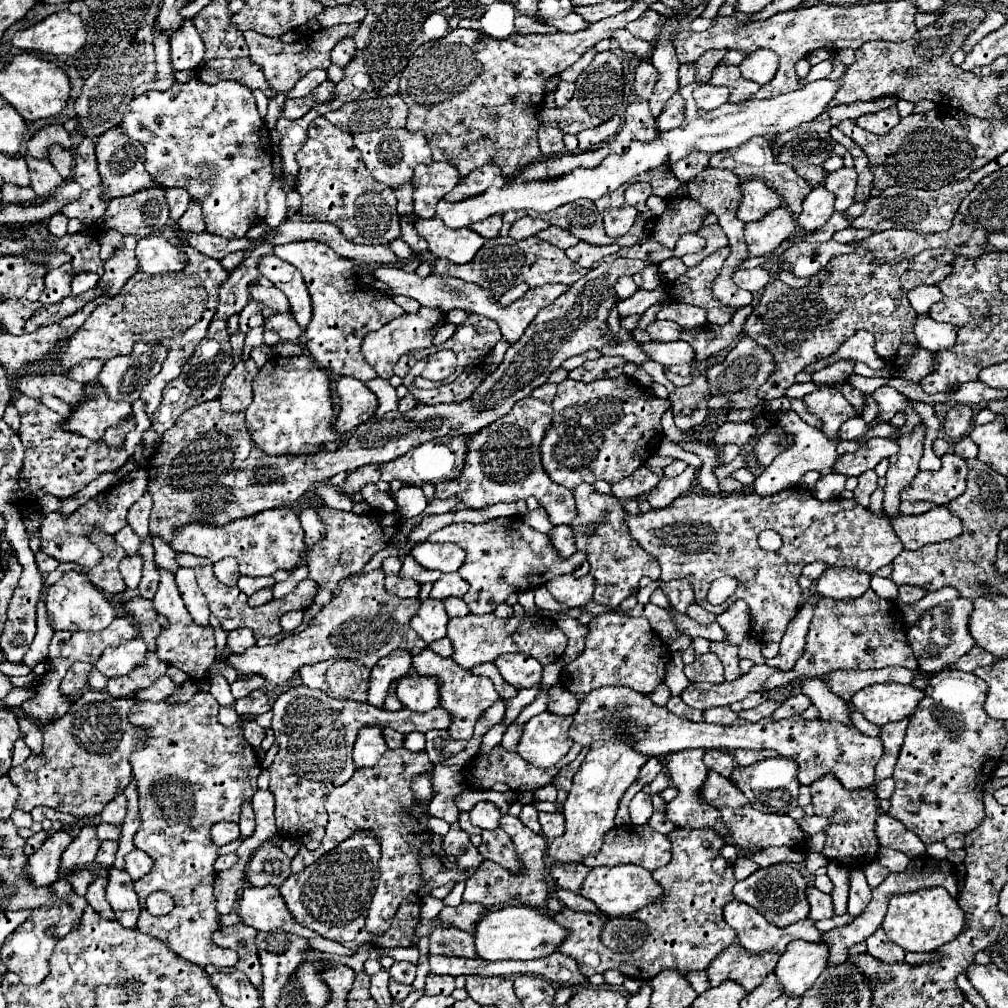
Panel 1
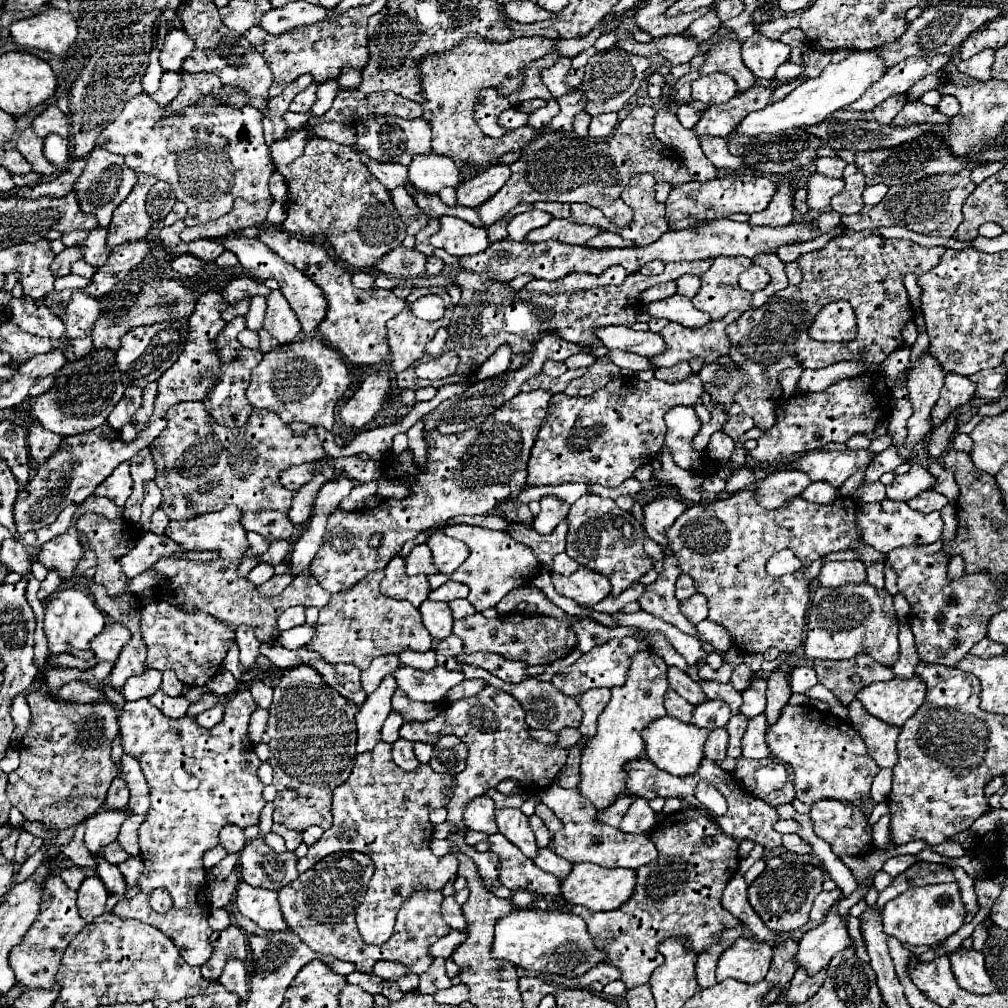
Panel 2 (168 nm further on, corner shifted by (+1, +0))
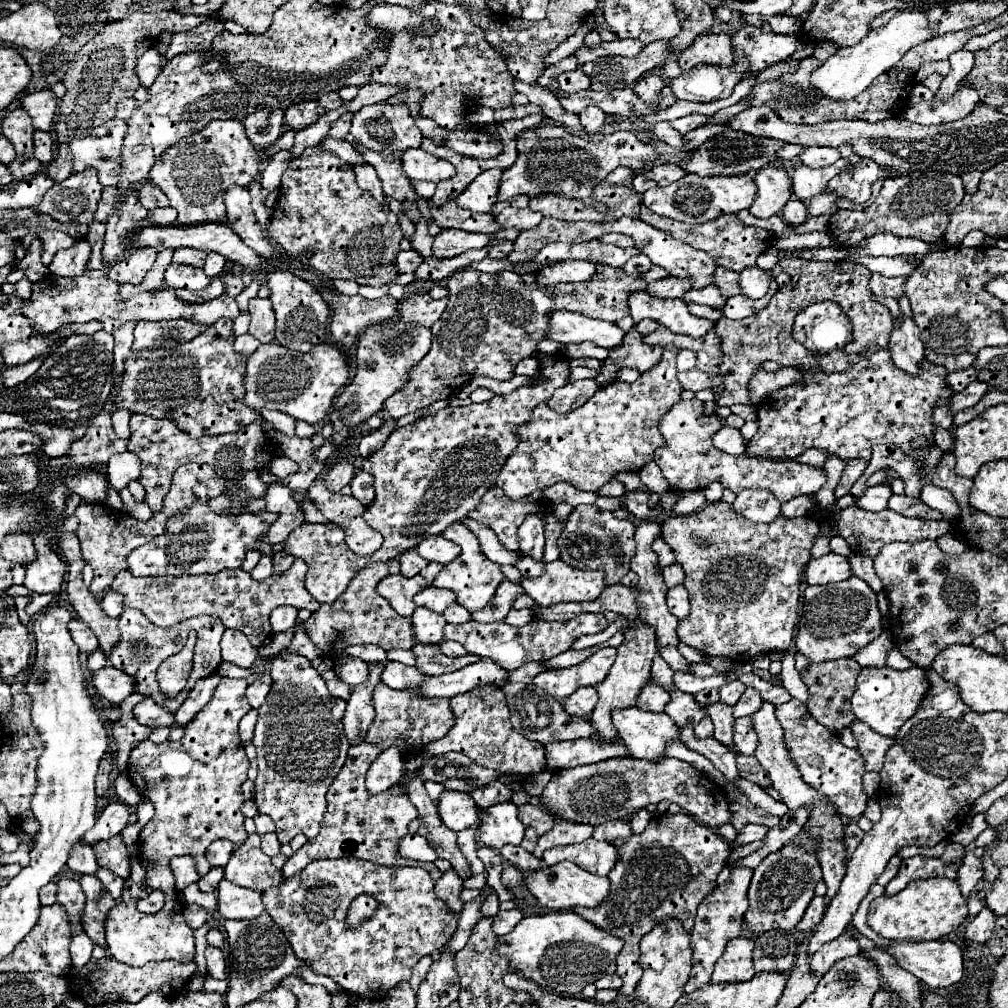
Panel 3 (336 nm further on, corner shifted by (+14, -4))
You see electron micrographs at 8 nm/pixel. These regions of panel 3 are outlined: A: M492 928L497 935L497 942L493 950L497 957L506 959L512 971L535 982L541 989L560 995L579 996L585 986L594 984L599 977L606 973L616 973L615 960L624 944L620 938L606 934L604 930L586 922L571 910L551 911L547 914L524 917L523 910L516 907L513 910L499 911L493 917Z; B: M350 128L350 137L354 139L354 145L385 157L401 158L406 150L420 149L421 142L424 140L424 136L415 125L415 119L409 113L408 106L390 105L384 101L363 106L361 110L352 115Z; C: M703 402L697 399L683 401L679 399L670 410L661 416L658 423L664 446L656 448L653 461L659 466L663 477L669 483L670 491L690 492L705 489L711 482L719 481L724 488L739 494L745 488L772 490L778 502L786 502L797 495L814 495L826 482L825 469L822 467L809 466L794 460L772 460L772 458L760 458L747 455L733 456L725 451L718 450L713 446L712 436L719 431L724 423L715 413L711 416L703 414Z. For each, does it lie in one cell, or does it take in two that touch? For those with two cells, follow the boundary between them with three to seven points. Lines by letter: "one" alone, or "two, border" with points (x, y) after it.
A: two, border (523, 916), (510, 930), (497, 937)
B: one
C: one

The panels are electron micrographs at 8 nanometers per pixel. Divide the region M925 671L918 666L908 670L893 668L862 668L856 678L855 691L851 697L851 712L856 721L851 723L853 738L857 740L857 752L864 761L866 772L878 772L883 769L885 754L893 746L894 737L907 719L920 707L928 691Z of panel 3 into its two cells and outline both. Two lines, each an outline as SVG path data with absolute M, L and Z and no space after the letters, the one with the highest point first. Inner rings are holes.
M915 665L908 670L862 668L851 697L851 712L877 734L894 738L907 719L915 714L928 691L925 671Z
M856 719L850 726L853 738L857 740L857 752L864 761L866 772L878 772L883 769L885 754L893 746L894 738L877 734L861 720Z

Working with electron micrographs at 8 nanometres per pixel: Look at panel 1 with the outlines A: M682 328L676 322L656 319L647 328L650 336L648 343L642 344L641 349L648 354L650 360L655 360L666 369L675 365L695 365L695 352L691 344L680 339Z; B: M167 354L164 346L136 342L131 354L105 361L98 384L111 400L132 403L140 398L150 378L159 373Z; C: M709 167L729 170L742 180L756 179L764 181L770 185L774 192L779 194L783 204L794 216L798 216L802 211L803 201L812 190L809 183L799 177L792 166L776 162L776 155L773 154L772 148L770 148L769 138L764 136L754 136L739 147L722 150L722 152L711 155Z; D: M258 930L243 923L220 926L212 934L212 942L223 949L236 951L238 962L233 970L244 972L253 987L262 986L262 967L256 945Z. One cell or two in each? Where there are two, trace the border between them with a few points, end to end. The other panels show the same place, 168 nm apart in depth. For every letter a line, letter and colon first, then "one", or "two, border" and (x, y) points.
A: two, border (679, 339), (673, 341), (650, 341)
B: one
C: one
D: one

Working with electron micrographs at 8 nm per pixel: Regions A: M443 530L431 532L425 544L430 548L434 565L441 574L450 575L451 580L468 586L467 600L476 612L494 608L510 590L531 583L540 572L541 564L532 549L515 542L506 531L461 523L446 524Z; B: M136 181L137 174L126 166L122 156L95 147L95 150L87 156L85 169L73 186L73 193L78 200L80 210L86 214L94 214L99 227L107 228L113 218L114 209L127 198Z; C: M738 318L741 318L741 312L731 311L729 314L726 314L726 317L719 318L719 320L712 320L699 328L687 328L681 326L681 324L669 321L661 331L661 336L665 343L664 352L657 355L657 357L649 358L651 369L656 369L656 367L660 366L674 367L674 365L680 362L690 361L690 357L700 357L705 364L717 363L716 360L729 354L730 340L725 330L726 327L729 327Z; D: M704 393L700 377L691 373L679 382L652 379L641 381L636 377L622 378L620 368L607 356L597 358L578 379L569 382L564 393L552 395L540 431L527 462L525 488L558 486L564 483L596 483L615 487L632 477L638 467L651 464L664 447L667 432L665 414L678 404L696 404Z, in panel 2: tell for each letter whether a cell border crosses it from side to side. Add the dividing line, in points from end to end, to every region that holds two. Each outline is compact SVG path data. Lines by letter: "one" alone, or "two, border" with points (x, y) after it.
A: two, border (443, 533), (459, 539), (468, 548), (468, 555), (450, 575)
B: one
C: one
D: two, border (621, 377), (611, 379), (589, 395), (569, 397), (563, 393)

